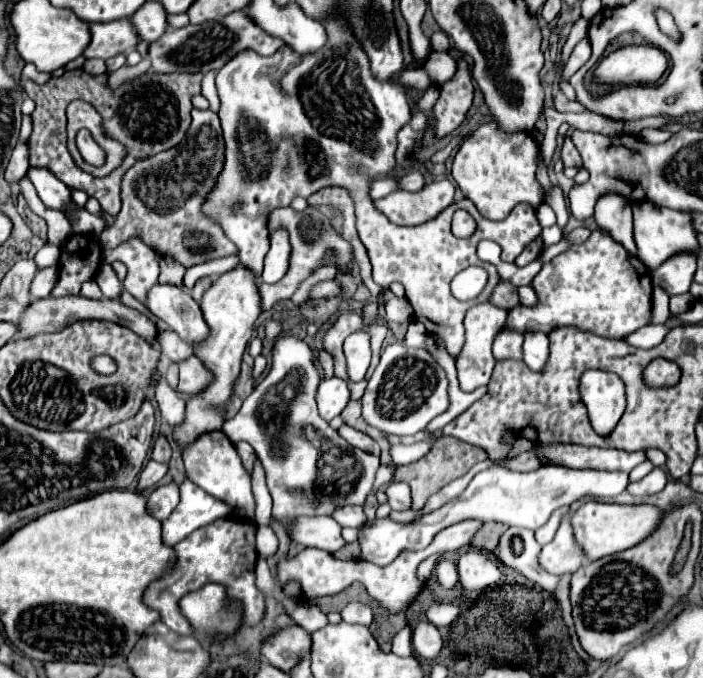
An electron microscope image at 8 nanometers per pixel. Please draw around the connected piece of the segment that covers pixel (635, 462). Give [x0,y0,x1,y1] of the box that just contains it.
[537,444,647,473]

